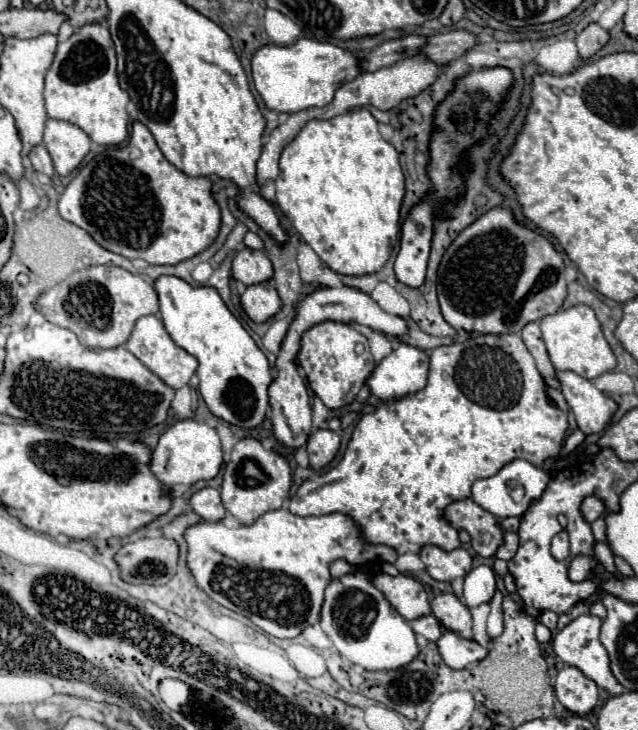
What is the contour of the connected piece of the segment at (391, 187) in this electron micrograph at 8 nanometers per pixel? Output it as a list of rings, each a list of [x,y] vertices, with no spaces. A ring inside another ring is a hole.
[[[367,108],[331,120],[309,120],[283,148],[275,188],[277,206],[337,274],[373,274],[389,260],[397,242],[405,180],[397,150],[381,138]]]

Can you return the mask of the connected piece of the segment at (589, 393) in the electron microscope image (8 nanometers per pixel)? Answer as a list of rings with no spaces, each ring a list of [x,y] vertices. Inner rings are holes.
[[[555,372],[561,392],[575,414],[577,426],[583,434],[599,434],[611,422],[617,402],[597,390],[587,378],[575,372]]]

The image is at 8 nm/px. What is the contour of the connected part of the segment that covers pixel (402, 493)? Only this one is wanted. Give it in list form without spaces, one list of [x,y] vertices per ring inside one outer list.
[[[479,334],[479,336],[471,336],[465,342],[439,346],[439,348],[435,348],[431,352],[431,356],[429,356],[429,378],[427,378],[427,384],[425,384],[423,390],[419,390],[415,394],[409,394],[409,396],[403,396],[403,398],[397,398],[397,400],[389,400],[389,402],[381,404],[375,412],[363,414],[363,418],[359,420],[359,424],[353,430],[353,436],[351,436],[349,444],[347,444],[347,450],[345,450],[345,454],[341,458],[341,462],[337,466],[329,468],[327,472],[323,472],[319,478],[315,476],[315,478],[305,480],[299,486],[299,490],[295,492],[295,496],[291,496],[289,512],[297,514],[297,516],[331,514],[331,512],[347,514],[357,524],[357,528],[361,532],[361,538],[367,544],[385,544],[385,546],[391,546],[397,554],[405,554],[405,552],[419,554],[421,546],[425,546],[425,544],[433,544],[433,546],[439,546],[439,548],[445,548],[445,550],[453,550],[453,548],[459,548],[461,542],[457,538],[457,530],[443,516],[443,510],[447,508],[447,504],[451,504],[453,500],[467,498],[469,496],[469,488],[473,486],[475,480],[493,476],[495,472],[499,472],[501,464],[507,464],[509,460],[523,458],[523,460],[527,460],[527,462],[531,462],[535,466],[541,466],[545,460],[557,458],[559,450],[561,450],[561,446],[565,442],[567,430],[569,430],[567,412],[555,408],[549,402],[547,392],[545,392],[545,380],[541,378],[539,370],[535,368],[535,360],[529,354],[529,350],[525,348],[521,336],[517,336],[517,334],[505,334],[505,336]]]

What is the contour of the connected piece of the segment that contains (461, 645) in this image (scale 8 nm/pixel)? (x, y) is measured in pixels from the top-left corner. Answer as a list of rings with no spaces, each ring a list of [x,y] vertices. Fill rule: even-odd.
[[[445,630],[435,644],[443,662],[455,670],[461,670],[467,664],[483,660],[487,656],[487,650],[479,646],[475,640],[465,640],[449,630]]]

